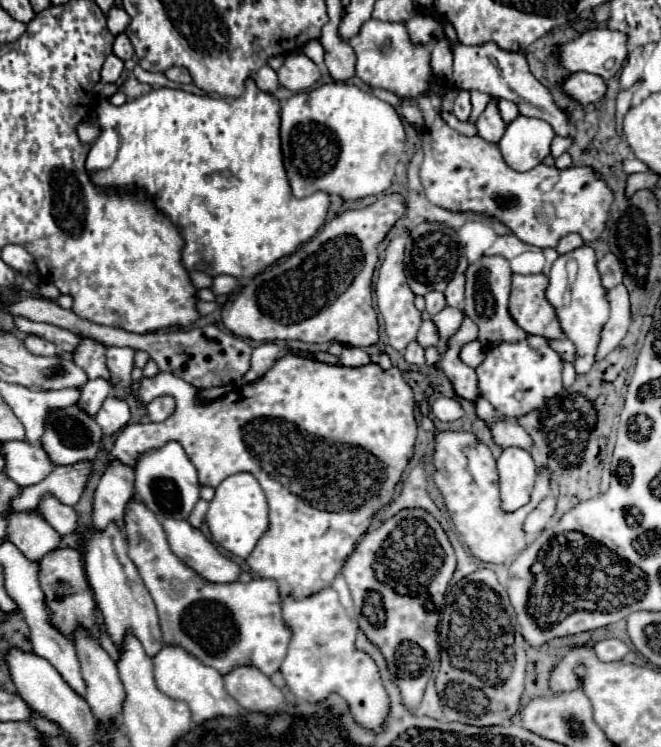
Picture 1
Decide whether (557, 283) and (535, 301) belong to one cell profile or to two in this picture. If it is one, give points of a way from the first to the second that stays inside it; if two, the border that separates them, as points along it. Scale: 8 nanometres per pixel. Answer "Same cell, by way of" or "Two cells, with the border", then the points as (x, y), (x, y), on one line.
Two cells, with the border (547, 275), (548, 287), (546, 287), (545, 296), (548, 303), (554, 307), (556, 317), (565, 336)

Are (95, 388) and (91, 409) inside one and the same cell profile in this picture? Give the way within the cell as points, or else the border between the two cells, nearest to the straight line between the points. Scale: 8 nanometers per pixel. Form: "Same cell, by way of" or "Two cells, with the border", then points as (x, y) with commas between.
Same cell, by way of (100, 392)

